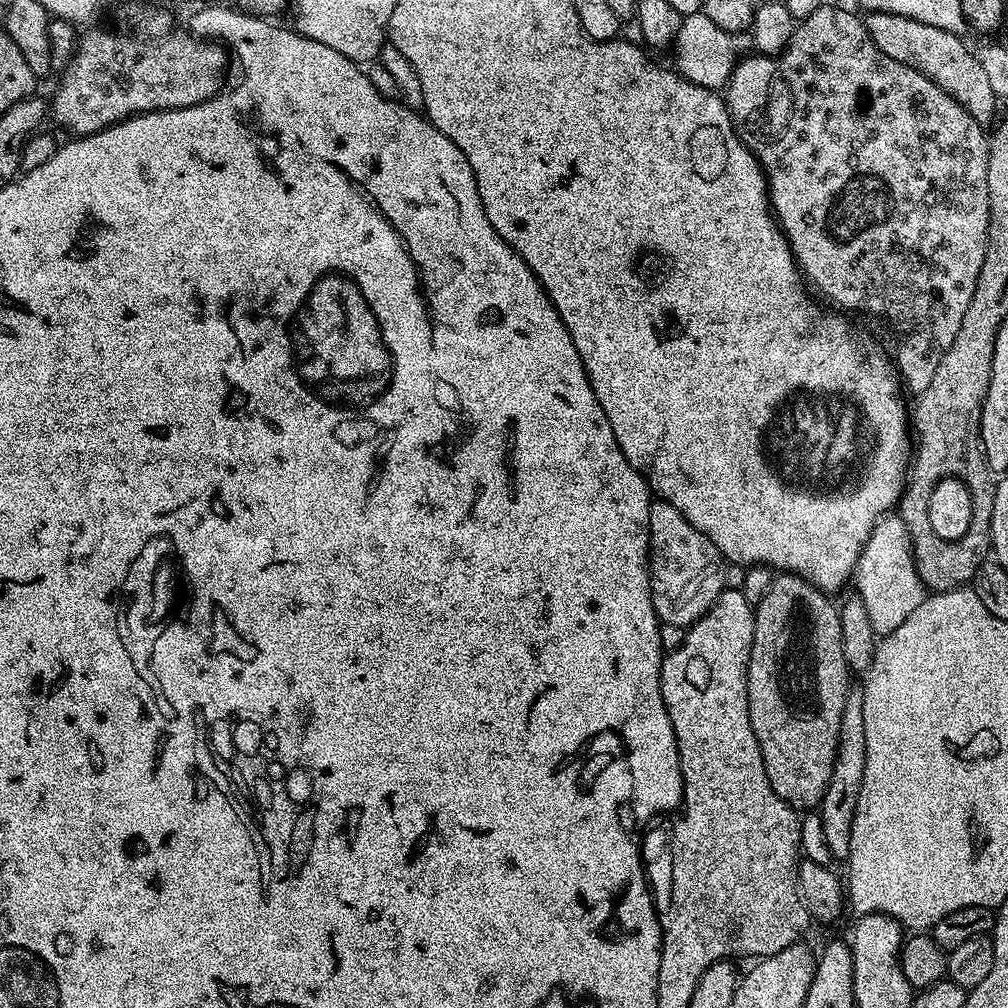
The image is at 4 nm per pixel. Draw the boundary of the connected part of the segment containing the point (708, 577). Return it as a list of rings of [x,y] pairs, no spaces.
[[[659,498],[653,499],[650,510],[650,526],[648,527],[648,575],[650,576],[650,590],[656,616],[661,624],[673,624],[687,629],[698,618],[705,616],[710,606],[724,591],[724,570],[726,561],[719,550],[694,527],[689,520],[670,502]]]

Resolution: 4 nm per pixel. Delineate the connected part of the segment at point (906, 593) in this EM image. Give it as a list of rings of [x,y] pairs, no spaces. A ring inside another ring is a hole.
[[[898,514],[882,515],[875,524],[856,563],[855,584],[857,595],[869,615],[871,629],[878,638],[889,636],[902,626],[911,611],[924,601],[926,589],[917,574],[912,538]]]

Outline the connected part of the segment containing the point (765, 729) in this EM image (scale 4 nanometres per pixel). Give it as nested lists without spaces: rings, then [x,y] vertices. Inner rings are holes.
[[[776,574],[772,577],[772,584],[766,590],[765,597],[754,605],[756,621],[754,622],[754,642],[750,650],[748,663],[748,709],[750,710],[750,726],[758,738],[760,753],[766,766],[766,774],[770,778],[770,786],[774,786],[774,794],[782,798],[792,808],[797,810],[812,810],[819,805],[821,798],[826,794],[826,786],[832,777],[832,763],[836,760],[836,751],[840,741],[840,727],[842,726],[842,710],[846,706],[848,689],[850,687],[850,669],[846,662],[846,654],[842,650],[842,626],[837,605],[831,604],[829,597],[806,582],[800,576]]]

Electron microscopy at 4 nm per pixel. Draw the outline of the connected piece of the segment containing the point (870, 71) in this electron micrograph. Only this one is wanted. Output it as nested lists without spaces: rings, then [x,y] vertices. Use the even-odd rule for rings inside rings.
[[[828,2],[821,3],[814,14],[795,25],[792,41],[784,51],[751,55],[745,60],[744,57],[737,59],[722,95],[728,105],[728,113],[732,116],[736,133],[740,135],[742,143],[756,155],[756,160],[764,171],[764,178],[768,182],[768,203],[772,206],[776,223],[780,225],[792,247],[792,257],[796,260],[796,265],[805,281],[813,289],[816,287],[829,305],[848,314],[865,312],[866,315],[881,320],[892,331],[888,340],[886,339],[886,348],[892,363],[896,365],[903,387],[907,391],[909,388],[912,394],[926,390],[938,370],[938,362],[942,362],[946,350],[950,350],[954,337],[962,326],[962,317],[966,314],[966,306],[970,306],[974,298],[974,286],[986,258],[990,198],[986,186],[989,137],[986,135],[985,125],[979,124],[962,105],[929,78],[888,58],[871,40],[867,26],[860,16],[856,17],[844,8],[835,8]]]

